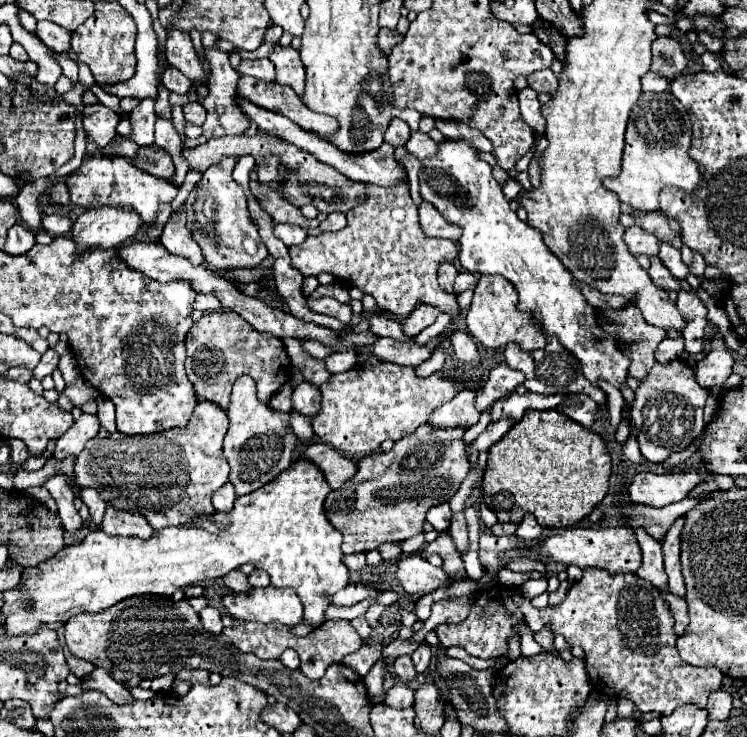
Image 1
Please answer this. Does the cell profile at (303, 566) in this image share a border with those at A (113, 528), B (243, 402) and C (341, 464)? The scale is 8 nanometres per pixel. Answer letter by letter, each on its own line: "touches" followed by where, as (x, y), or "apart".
A: touches (126, 536)
B: touches (267, 483)
C: touches (321, 471)

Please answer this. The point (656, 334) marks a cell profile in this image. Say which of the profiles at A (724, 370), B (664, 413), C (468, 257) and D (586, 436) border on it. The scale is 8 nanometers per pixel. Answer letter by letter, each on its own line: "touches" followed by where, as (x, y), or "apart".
A: apart
B: touches (649, 371)
C: touches (614, 342)
D: apart

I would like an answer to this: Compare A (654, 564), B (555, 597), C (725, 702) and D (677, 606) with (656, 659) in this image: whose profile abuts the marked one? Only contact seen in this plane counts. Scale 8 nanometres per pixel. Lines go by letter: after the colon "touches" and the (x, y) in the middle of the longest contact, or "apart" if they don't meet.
A: touches (648, 581)
B: touches (563, 598)
C: touches (709, 696)
D: touches (669, 611)

